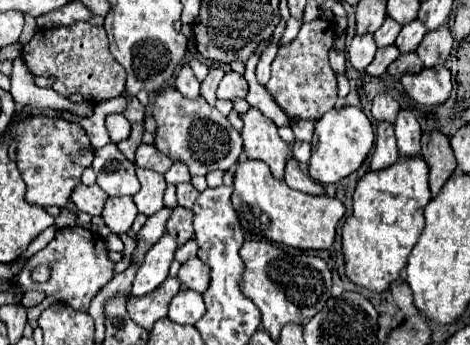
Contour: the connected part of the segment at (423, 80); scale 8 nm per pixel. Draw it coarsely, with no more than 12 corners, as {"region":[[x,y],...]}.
{"region":[[445,65],[403,75],[419,105],[439,105],[451,93]]}

